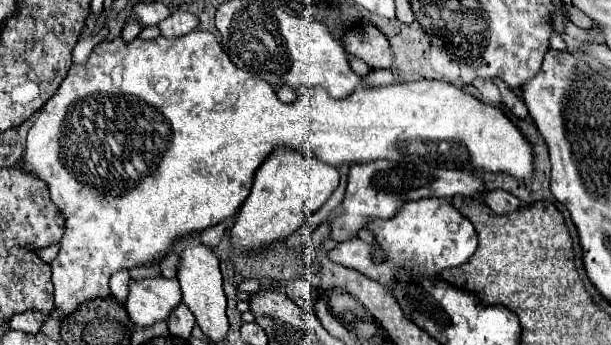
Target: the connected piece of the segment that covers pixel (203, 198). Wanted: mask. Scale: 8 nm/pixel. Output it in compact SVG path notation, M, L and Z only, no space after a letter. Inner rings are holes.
M192 31L188 35L174 37L174 39L166 39L166 37L158 37L152 41L134 39L130 43L126 43L122 37L116 37L112 41L102 41L84 65L70 67L66 79L62 81L58 91L46 101L46 105L40 109L40 115L36 117L34 125L28 131L28 145L26 145L22 169L32 171L36 177L48 183L52 201L60 207L60 211L66 217L66 231L60 241L60 253L52 261L52 283L54 283L56 307L60 307L64 315L68 315L70 311L76 309L78 303L86 299L108 297L110 295L108 279L114 271L142 267L142 265L148 265L152 259L162 259L160 253L170 249L170 245L180 235L190 231L202 231L234 215L250 193L256 169L270 157L274 149L280 149L280 147L302 151L308 157L316 157L318 161L324 161L334 167L340 167L342 163L368 163L368 161L388 159L388 161L406 161L406 163L428 163L428 165L448 167L448 169L480 169L480 171L492 171L492 173L504 171L518 179L532 177L532 147L524 139L520 129L498 107L478 101L476 97L464 93L462 89L454 87L444 79L420 79L420 81L392 83L392 85L372 87L372 89L360 87L356 89L356 93L350 93L348 97L342 97L342 99L330 97L326 89L300 89L294 103L282 103L274 93L272 85L268 85L260 77L254 77L248 71L238 69L230 61L230 57L226 57L216 35L208 31Z

